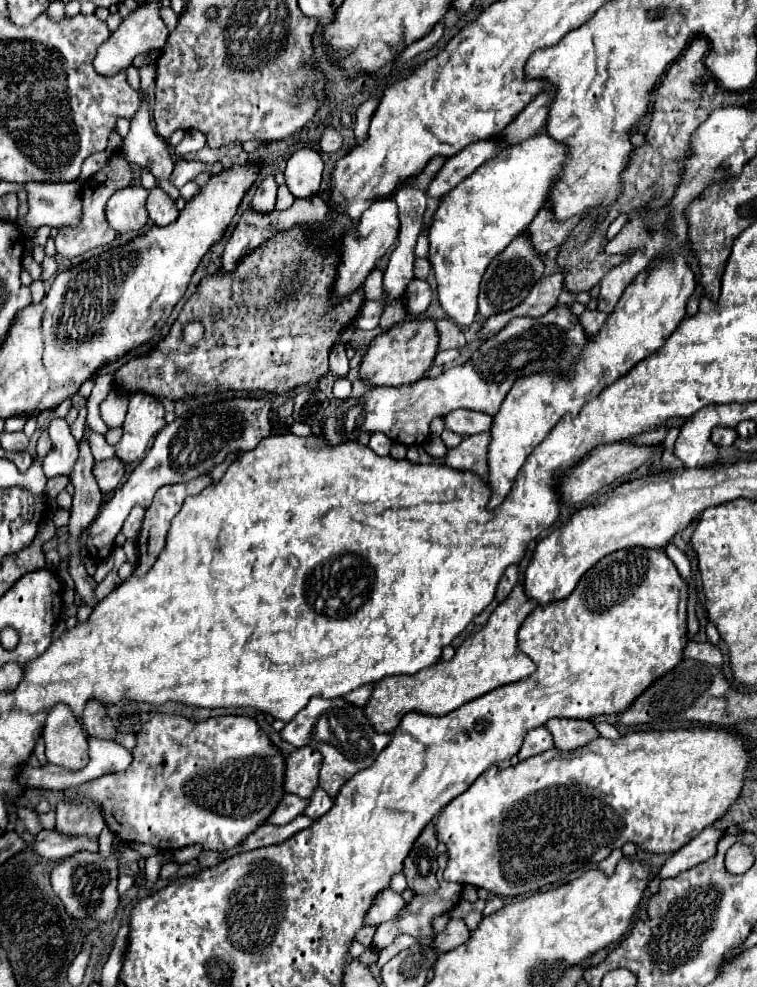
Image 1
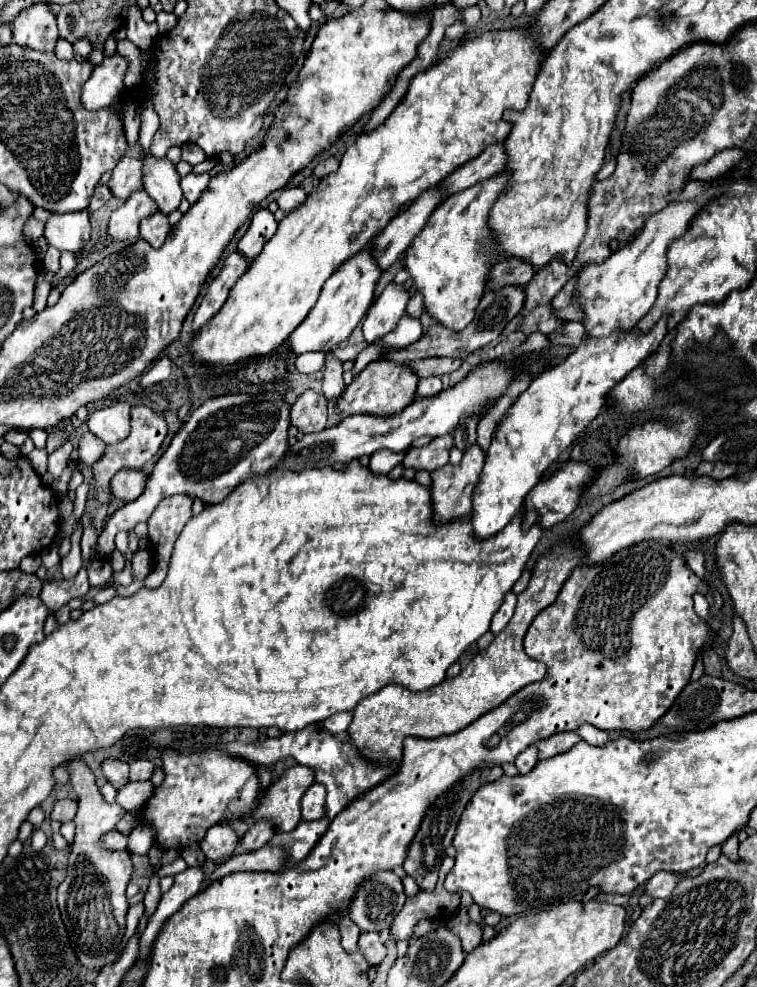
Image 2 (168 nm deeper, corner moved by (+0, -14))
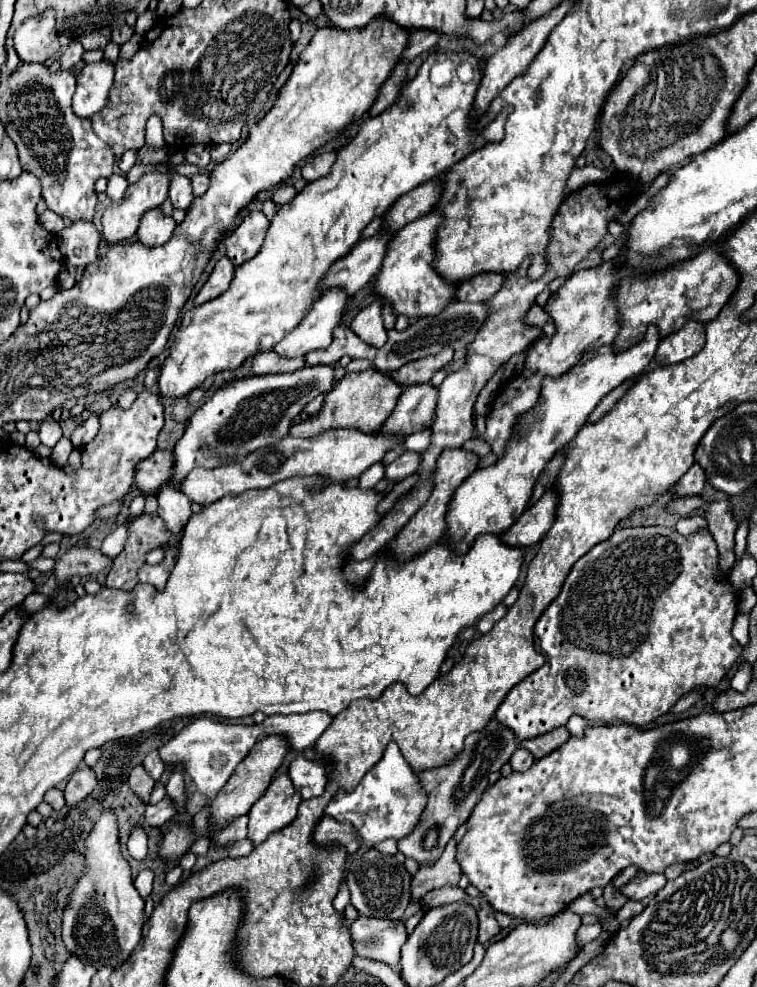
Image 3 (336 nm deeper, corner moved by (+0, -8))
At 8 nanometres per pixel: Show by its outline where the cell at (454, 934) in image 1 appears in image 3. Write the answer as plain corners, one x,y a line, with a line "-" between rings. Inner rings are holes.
482,904
478,910
478,942
486,944
498,932
500,932
500,926
494,920
494,912
490,904

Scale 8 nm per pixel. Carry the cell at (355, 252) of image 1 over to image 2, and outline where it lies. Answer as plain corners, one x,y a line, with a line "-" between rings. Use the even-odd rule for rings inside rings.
370,248
352,256
352,260
348,260
348,264
344,264
344,268
340,268
340,272
336,272
336,276
332,276
324,284
320,298
312,308
312,312
308,314
308,318
290,334
288,348
296,356
300,356
304,352
330,352
334,350
334,346
344,342
372,306
374,288
380,274
382,272
378,264
372,260

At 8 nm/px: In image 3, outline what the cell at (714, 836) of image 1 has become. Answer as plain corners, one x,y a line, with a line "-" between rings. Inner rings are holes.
640,874
622,888
622,894
626,894
630,900
644,900
656,896
662,886
666,886
664,874

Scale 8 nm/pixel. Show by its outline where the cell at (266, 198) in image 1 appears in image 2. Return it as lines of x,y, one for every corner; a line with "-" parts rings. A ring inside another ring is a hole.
266,208
258,210
258,212
252,216
252,222
250,222
246,234
244,234
242,240
238,242
236,252
240,252
246,260
254,260
254,258
262,252
264,244
266,244
266,242
272,238
272,234
276,232
276,226
278,226
278,224
276,224
276,220
274,220
274,216
272,216
270,210
266,210

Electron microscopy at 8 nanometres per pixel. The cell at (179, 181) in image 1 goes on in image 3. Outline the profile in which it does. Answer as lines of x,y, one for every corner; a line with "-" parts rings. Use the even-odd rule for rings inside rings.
194,174
190,180
192,180
192,194
194,194
194,198
202,196
208,190
208,184
210,184
208,174

